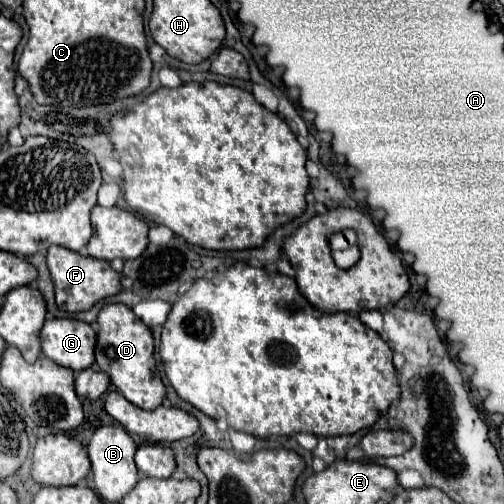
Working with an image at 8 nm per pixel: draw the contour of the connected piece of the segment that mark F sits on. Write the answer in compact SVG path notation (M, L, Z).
M60 245L48 247L46 255L48 271L54 281L54 295L56 295L56 305L58 309L66 313L78 313L78 311L88 311L94 303L102 301L104 297L116 295L120 291L120 273L112 271L108 261L100 261L76 251L70 251Z

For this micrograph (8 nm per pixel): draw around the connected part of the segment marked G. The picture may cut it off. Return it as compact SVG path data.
M46 319L44 327L40 331L40 341L42 341L42 355L48 357L50 361L70 367L74 373L90 367L94 363L94 345L96 345L96 333L94 329L84 323L84 321L74 321L74 319Z

